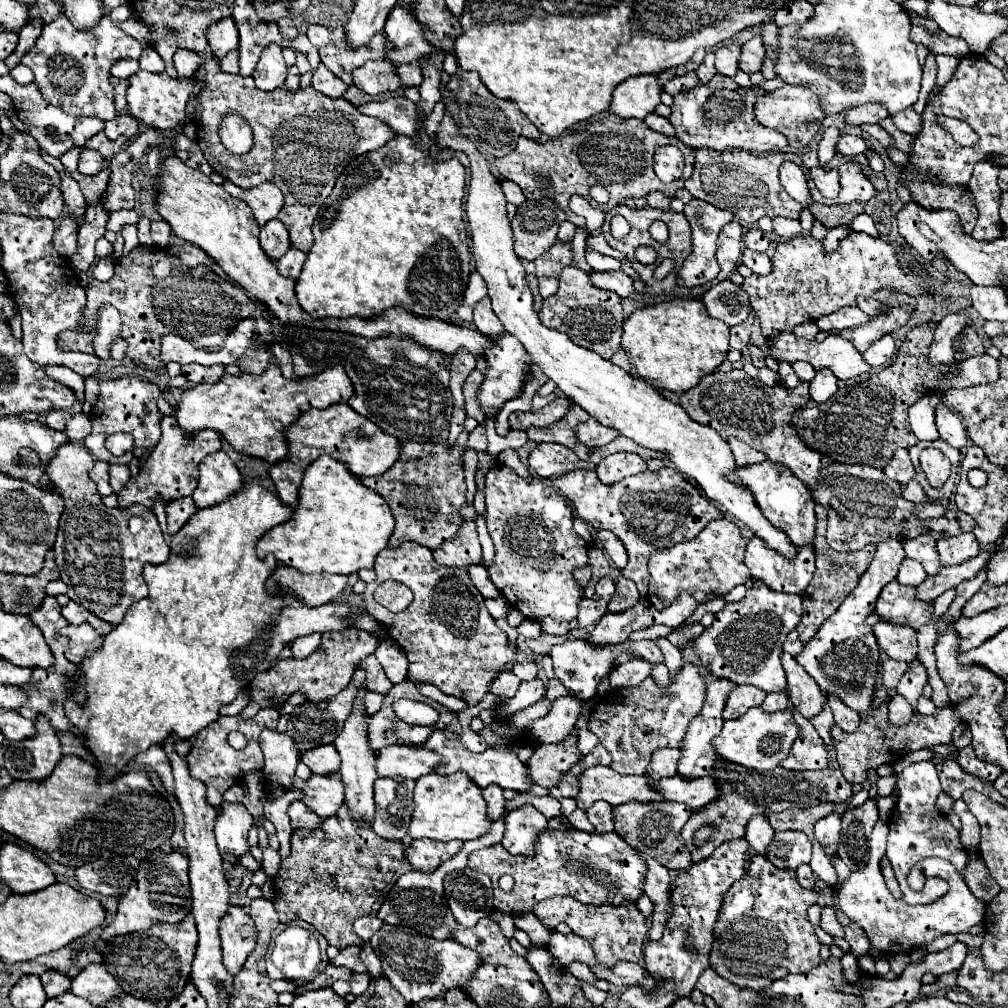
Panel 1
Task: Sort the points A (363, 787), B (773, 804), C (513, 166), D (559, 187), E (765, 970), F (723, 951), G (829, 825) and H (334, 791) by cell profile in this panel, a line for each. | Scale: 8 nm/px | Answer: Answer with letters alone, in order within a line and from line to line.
A
B
C D
E F
G
H

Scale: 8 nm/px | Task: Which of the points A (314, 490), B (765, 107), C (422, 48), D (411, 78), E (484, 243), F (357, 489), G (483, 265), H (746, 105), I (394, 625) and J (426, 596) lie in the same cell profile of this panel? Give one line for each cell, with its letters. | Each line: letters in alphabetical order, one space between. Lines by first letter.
A F
B
C
D
E G
H
I J

